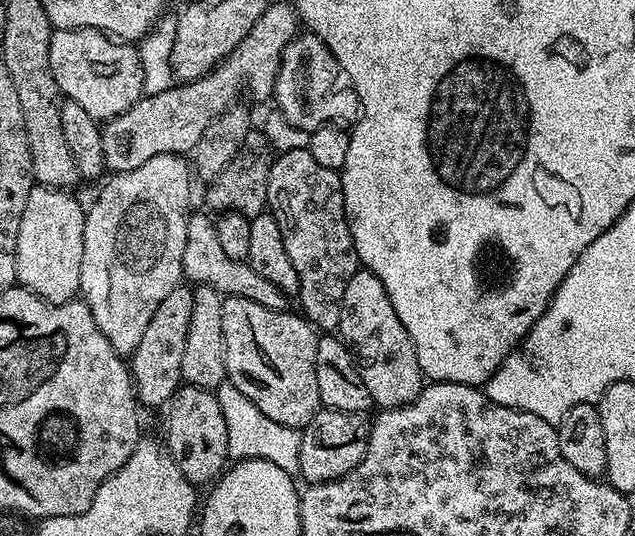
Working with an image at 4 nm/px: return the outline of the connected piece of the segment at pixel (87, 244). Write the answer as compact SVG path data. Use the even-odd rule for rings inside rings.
M167 153L166 155L154 155L154 159L146 159L142 167L134 167L134 171L122 171L121 173L112 173L111 176L103 182L104 186L100 189L100 194L92 201L92 206L87 206L84 215L84 230L82 231L82 275L80 276L79 296L90 307L90 315L94 315L94 323L98 323L98 331L110 339L110 347L121 355L130 355L142 343L142 335L146 332L146 327L150 323L150 318L154 311L158 311L158 303L174 291L174 287L181 284L183 276L182 255L188 242L188 219L190 210L188 210L188 200L192 197L192 181L190 176L190 165L181 154Z

